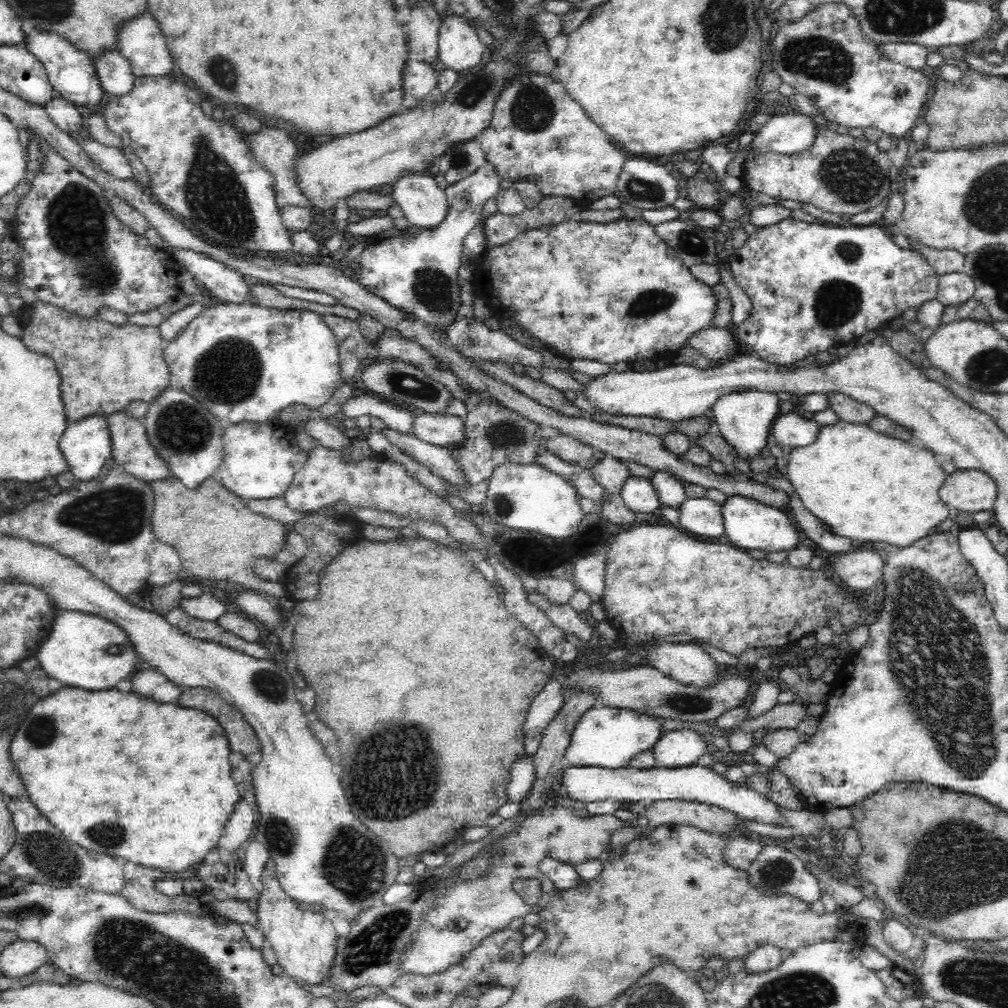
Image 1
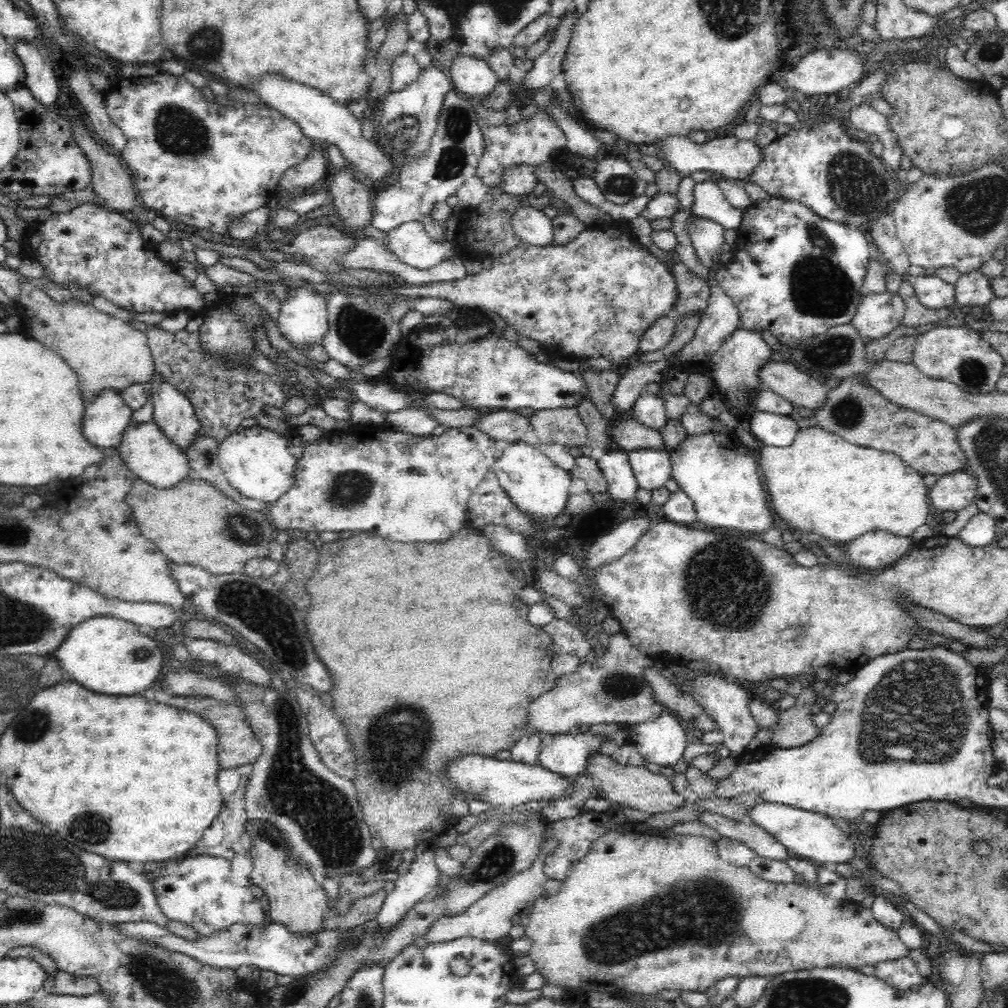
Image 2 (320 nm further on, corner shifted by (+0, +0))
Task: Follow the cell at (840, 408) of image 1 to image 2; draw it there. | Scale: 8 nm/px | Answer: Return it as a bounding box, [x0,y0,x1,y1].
[761,360,829,408]

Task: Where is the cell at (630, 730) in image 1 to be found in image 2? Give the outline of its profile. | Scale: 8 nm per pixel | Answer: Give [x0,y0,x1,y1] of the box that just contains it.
[537,733,602,781]

